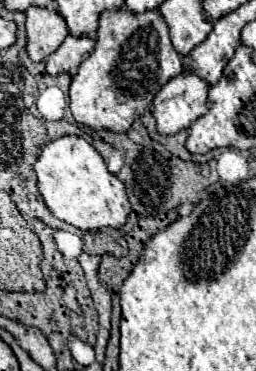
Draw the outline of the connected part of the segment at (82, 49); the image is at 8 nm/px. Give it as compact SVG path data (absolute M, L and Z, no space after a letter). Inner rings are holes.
M66 36L66 40L46 58L46 72L50 76L58 76L62 72L74 74L78 64L90 56L94 50L94 38L82 36L82 40L74 40L74 36Z

